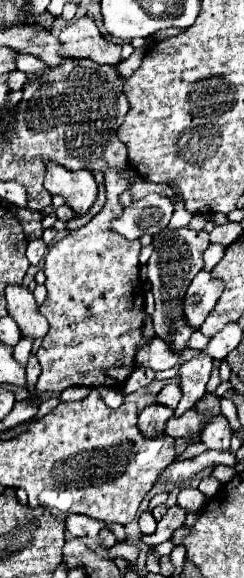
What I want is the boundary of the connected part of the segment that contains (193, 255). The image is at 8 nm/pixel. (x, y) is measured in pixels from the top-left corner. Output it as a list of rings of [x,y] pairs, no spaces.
[[[166,228],[160,232],[160,238],[152,238],[152,246],[154,246],[154,252],[146,266],[148,266],[148,280],[152,284],[152,294],[156,300],[156,310],[152,314],[154,332],[156,332],[156,338],[164,340],[172,352],[182,352],[188,346],[188,340],[194,332],[194,328],[186,322],[182,312],[184,296],[192,278],[204,268],[202,254],[210,246],[210,238],[204,230],[198,232],[190,228],[180,228],[180,230]]]

